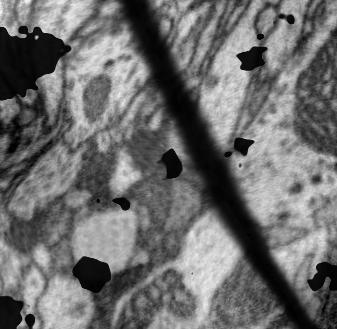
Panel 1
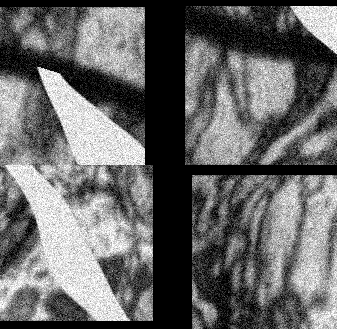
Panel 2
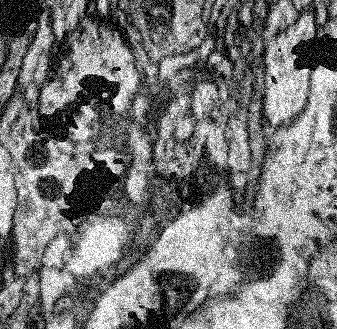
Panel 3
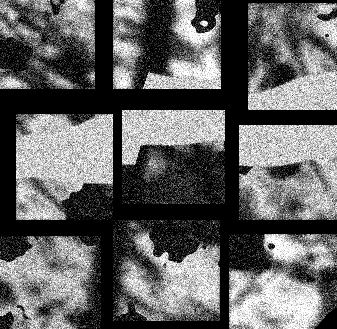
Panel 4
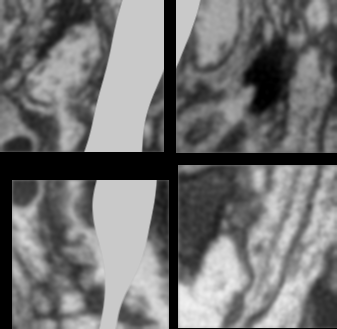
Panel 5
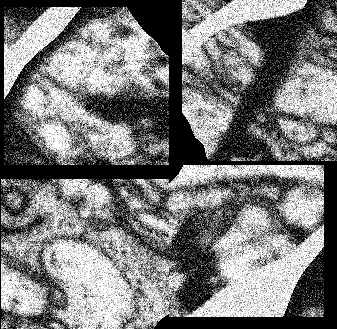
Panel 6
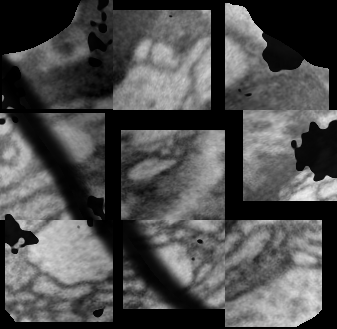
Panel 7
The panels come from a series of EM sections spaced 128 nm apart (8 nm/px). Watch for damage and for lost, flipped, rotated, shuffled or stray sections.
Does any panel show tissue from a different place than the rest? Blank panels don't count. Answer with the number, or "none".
none

